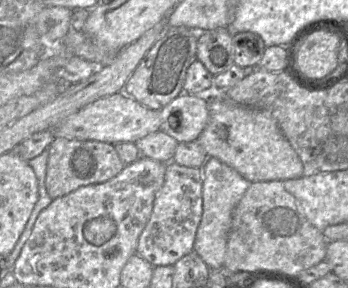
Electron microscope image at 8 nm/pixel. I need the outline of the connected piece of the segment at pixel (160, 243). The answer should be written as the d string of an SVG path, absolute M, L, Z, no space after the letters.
M173 161L166 164L163 186L157 192L149 221L142 231L136 254L155 266L174 265L193 251L202 218L202 167L185 167Z

